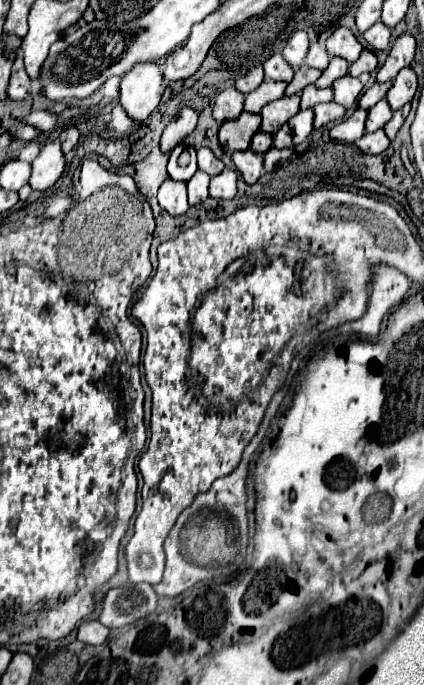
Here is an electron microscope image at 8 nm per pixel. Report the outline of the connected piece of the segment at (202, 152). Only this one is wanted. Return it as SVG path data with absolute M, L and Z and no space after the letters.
M200 148L198 150L198 168L204 170L208 176L216 176L224 170L222 160L218 160L210 148Z

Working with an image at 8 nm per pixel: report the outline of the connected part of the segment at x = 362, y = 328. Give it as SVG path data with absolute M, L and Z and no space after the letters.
M374 264L370 274L368 290L368 312L354 322L348 322L338 328L338 332L352 332L362 336L378 336L384 314L388 314L398 302L406 298L408 278L386 264Z

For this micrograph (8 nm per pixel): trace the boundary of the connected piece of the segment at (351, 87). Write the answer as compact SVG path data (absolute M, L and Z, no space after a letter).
M366 74L364 76L358 76L358 78L352 78L352 76L344 76L340 80L336 80L336 84L332 84L332 90L334 90L334 100L338 104L342 104L344 108L350 108L358 94L362 92L364 84L366 84Z

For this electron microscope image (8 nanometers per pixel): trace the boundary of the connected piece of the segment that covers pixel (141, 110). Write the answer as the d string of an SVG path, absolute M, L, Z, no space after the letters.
M156 62L136 64L122 76L120 104L132 120L146 120L160 104L164 78Z

